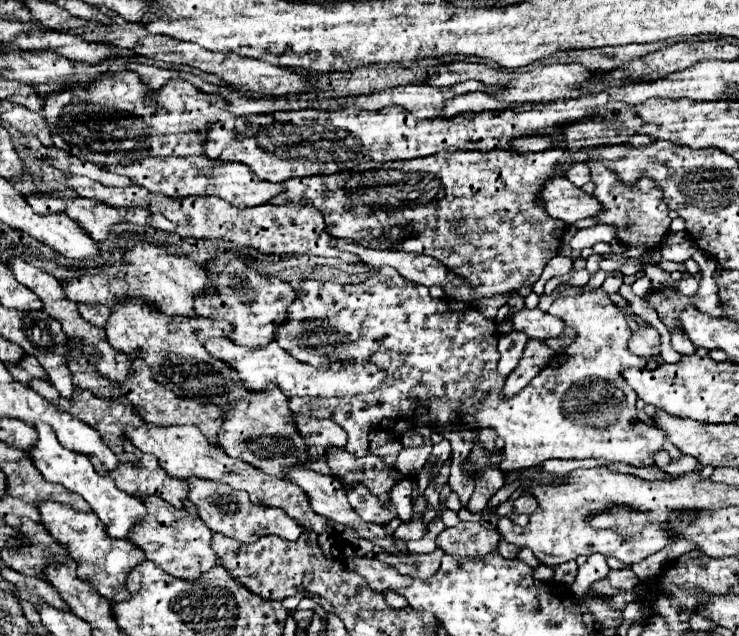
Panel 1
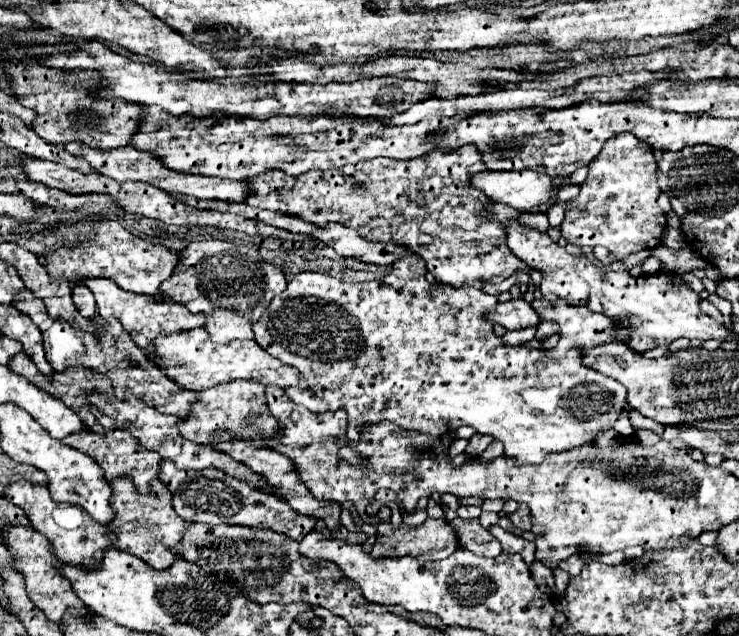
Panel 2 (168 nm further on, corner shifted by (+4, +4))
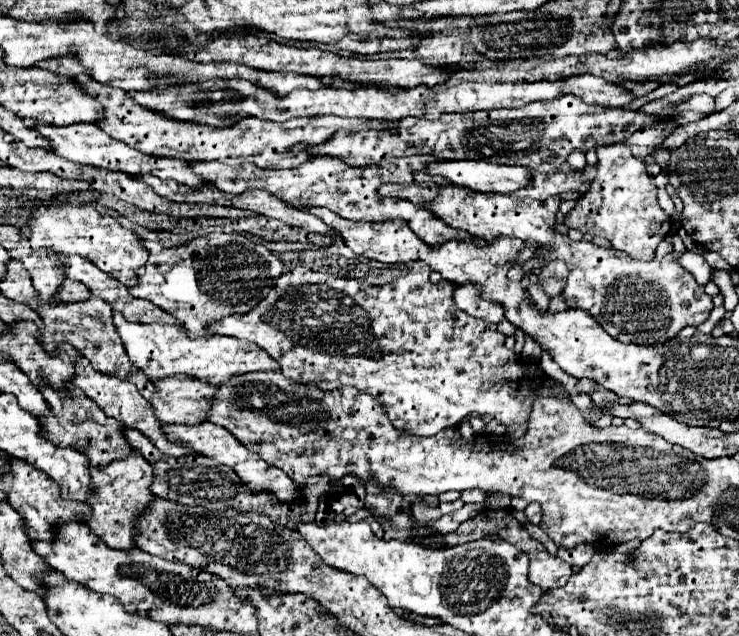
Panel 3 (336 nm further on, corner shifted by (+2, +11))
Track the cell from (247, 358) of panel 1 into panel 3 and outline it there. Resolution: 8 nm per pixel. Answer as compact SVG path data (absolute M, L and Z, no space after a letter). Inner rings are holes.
M112 313L114 327L122 339L122 345L140 371L146 373L148 379L158 379L164 375L190 375L194 379L210 381L212 385L218 385L232 375L242 375L248 371L270 371L280 369L280 365L264 351L258 349L258 345L252 345L252 341L242 341L234 337L222 337L222 335L206 335L206 337L188 337L182 327L178 325L142 325L142 323L128 323L120 313Z

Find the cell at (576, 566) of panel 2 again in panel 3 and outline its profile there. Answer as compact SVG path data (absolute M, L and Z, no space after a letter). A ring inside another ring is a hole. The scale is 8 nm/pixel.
M576 545L574 549L562 549L558 547L558 557L564 559L570 565L586 565L590 561L590 557L596 553L596 545Z

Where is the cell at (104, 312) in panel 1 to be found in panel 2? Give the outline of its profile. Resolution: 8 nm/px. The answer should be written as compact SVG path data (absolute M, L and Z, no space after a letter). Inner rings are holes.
M76 286L72 290L72 298L74 298L74 304L82 316L86 316L86 318L96 316L96 302L94 302L92 292L86 286Z

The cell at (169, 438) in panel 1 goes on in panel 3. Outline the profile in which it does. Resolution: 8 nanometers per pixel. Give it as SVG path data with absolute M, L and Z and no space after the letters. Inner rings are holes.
M80 357L76 363L74 363L74 379L72 383L82 389L86 393L86 397L90 397L108 417L114 417L116 421L120 421L122 425L126 427L132 427L132 429L138 429L142 435L146 435L162 453L166 455L172 455L172 457L180 457L180 455L186 455L188 449L182 447L182 445L174 445L172 441L166 439L166 435L162 433L160 429L160 421L154 417L154 411L150 409L150 405L146 403L146 399L136 391L134 385L130 385L128 381L120 381L118 377L110 377L110 375L104 375L104 373L98 373L92 369L92 365L88 363L86 357Z

